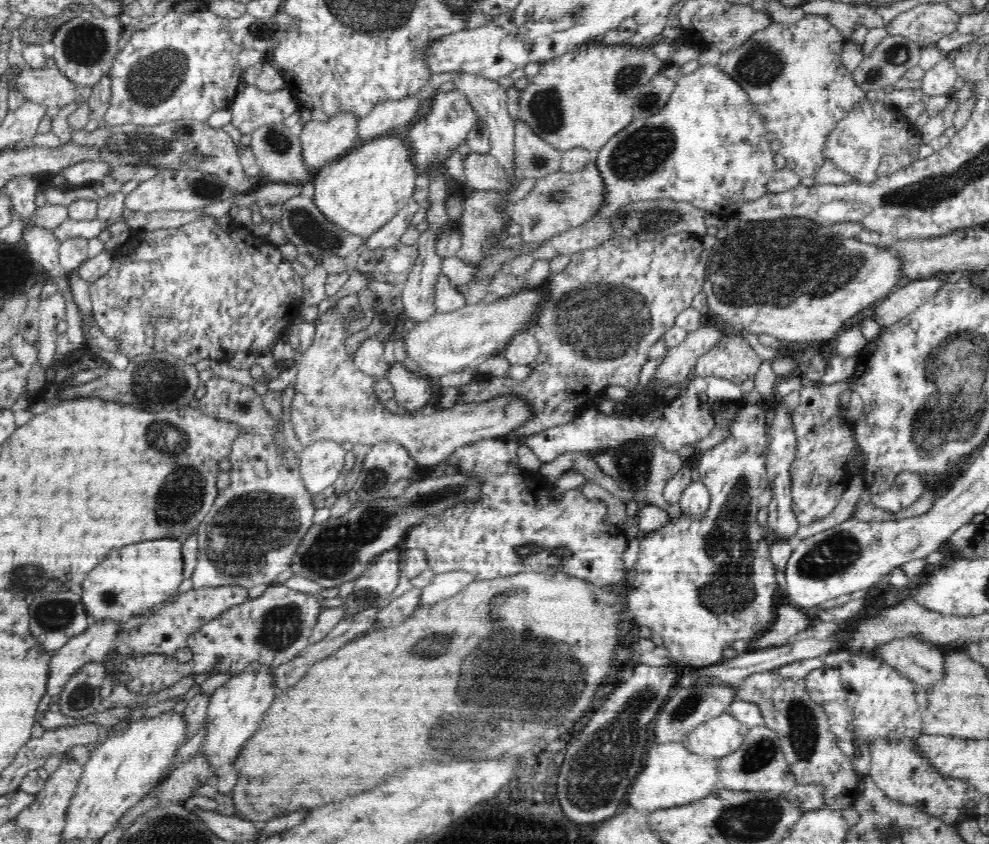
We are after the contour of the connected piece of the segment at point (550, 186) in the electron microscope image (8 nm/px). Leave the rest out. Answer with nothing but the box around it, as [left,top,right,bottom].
[510,159,604,246]

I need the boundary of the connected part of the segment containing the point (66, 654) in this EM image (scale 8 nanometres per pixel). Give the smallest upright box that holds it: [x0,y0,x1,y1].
[47,622,120,696]

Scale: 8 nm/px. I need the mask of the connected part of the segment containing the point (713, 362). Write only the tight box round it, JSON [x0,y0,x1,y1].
[694,334,761,385]

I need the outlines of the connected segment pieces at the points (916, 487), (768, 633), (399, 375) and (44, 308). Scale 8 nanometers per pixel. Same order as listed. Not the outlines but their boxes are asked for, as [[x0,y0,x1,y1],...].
[[870,473,927,513],[750,599,812,650],[386,363,432,414],[37,292,65,370]]

